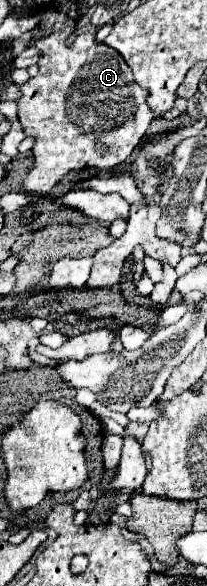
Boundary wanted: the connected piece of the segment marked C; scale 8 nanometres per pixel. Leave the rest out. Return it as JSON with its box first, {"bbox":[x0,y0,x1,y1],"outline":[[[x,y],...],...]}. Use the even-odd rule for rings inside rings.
{"bbox":[19,31,153,195],"outline":[[[55,31],[53,35],[39,39],[35,45],[41,51],[39,73],[19,86],[21,91],[19,121],[21,121],[25,135],[35,137],[35,141],[37,141],[33,147],[35,167],[27,175],[23,189],[29,193],[35,193],[35,195],[47,195],[51,191],[51,187],[69,171],[79,171],[85,167],[111,169],[111,167],[127,161],[127,157],[135,151],[135,147],[145,137],[149,123],[153,119],[153,111],[145,103],[147,91],[135,83],[131,69],[123,61],[123,57],[103,43],[95,45],[93,33],[77,35],[75,41],[71,45],[67,45],[63,41],[63,31]],[[89,113],[95,115],[97,121],[89,121],[87,125],[83,125],[85,123],[83,117]]]}

